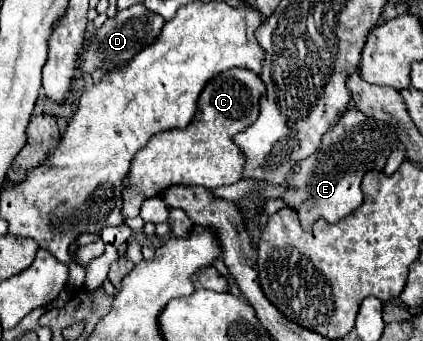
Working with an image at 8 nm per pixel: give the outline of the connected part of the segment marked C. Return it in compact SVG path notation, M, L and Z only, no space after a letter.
M231 68L211 78L199 96L197 114L189 128L165 130L155 134L147 142L147 146L133 158L129 172L129 188L127 192L123 192L123 216L139 216L141 204L145 200L161 196L163 190L175 184L217 188L239 182L243 154L231 138L257 120L261 94L263 82L255 72L247 68Z

